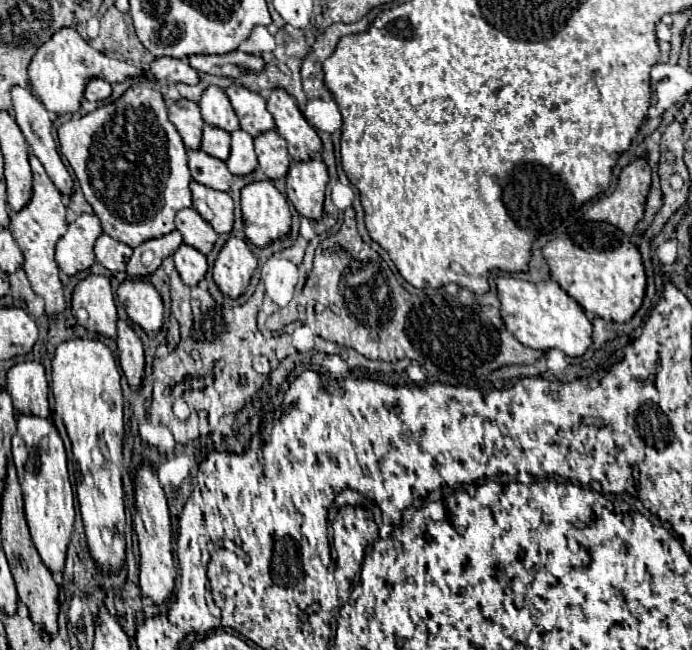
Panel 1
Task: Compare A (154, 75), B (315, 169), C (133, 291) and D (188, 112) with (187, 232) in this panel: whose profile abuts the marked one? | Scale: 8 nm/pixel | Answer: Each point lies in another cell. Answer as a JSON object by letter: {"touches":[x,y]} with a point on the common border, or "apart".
{"A":{"touches":[177,213]},"B":"apart","C":"apart","D":"apart"}

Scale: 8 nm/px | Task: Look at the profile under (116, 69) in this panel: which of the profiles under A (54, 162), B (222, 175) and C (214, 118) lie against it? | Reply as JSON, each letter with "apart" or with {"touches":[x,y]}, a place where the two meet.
{"A":{"touches":[39,99]},"B":"apart","C":"apart"}

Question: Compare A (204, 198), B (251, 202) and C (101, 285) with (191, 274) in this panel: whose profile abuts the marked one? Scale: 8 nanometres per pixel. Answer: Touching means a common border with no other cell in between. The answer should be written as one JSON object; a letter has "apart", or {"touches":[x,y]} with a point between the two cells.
{"A":"apart","B":"apart","C":"apart"}

